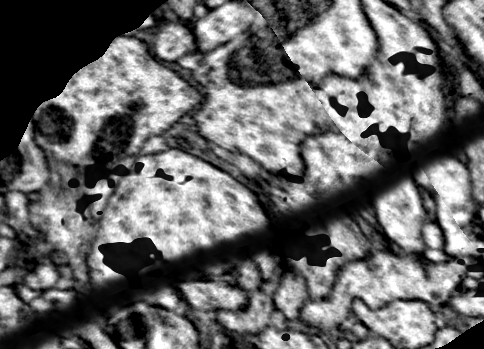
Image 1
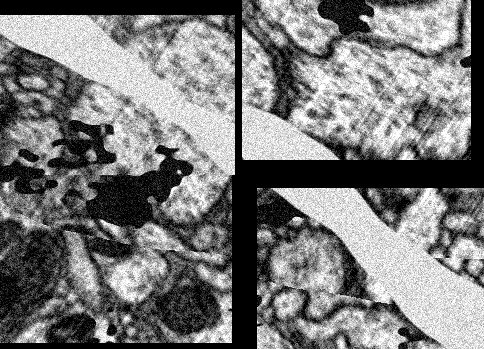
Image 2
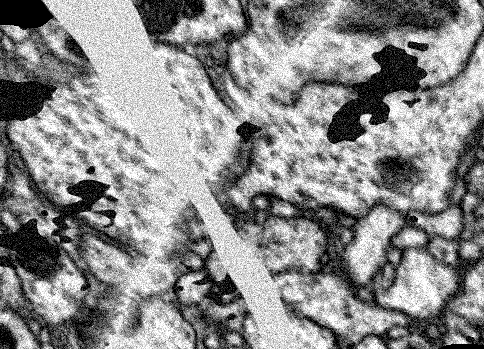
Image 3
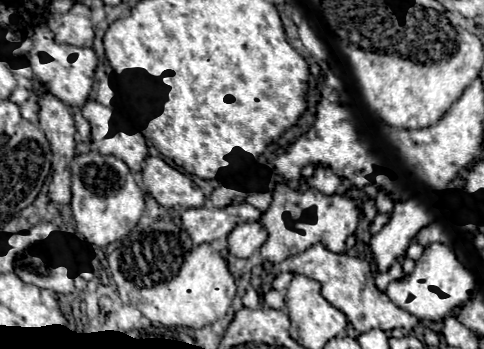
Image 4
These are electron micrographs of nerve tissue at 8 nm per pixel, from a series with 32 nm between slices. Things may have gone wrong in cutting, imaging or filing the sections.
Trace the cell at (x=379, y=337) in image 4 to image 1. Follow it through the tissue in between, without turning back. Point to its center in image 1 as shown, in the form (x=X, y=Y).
(x=475, y=303)

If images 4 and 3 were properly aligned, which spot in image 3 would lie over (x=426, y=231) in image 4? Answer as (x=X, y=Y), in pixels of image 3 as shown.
(x=396, y=236)

